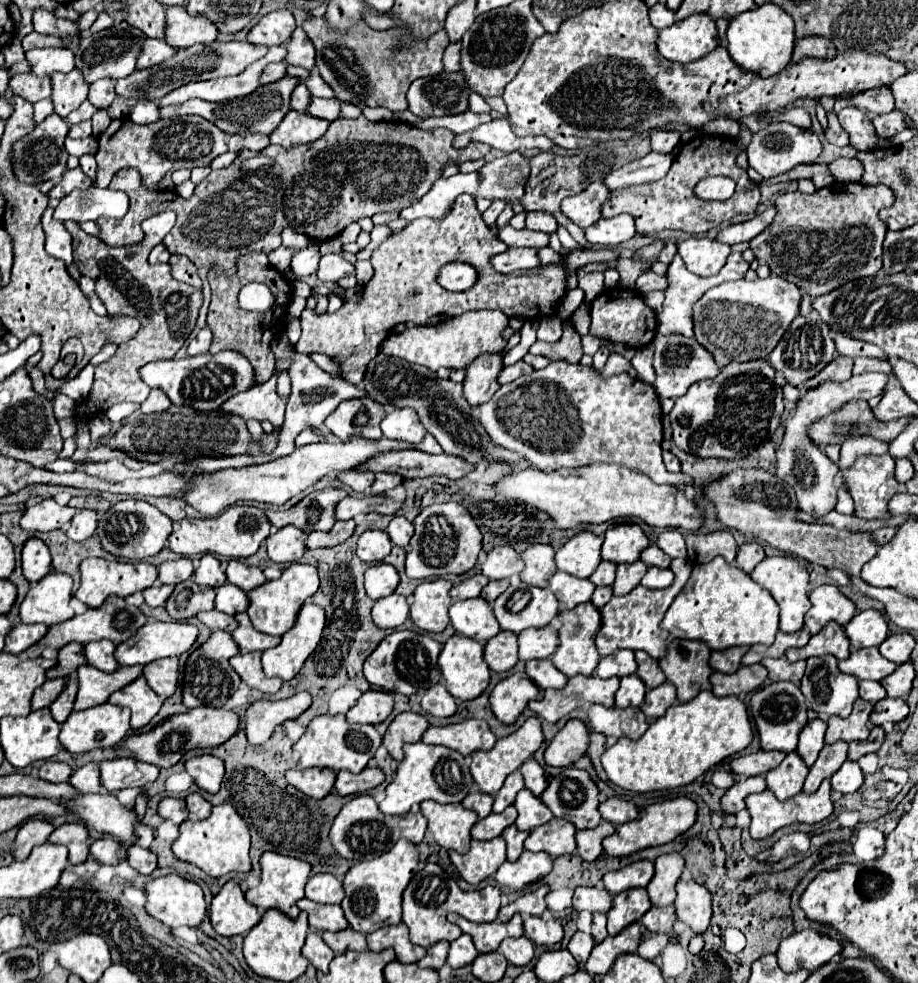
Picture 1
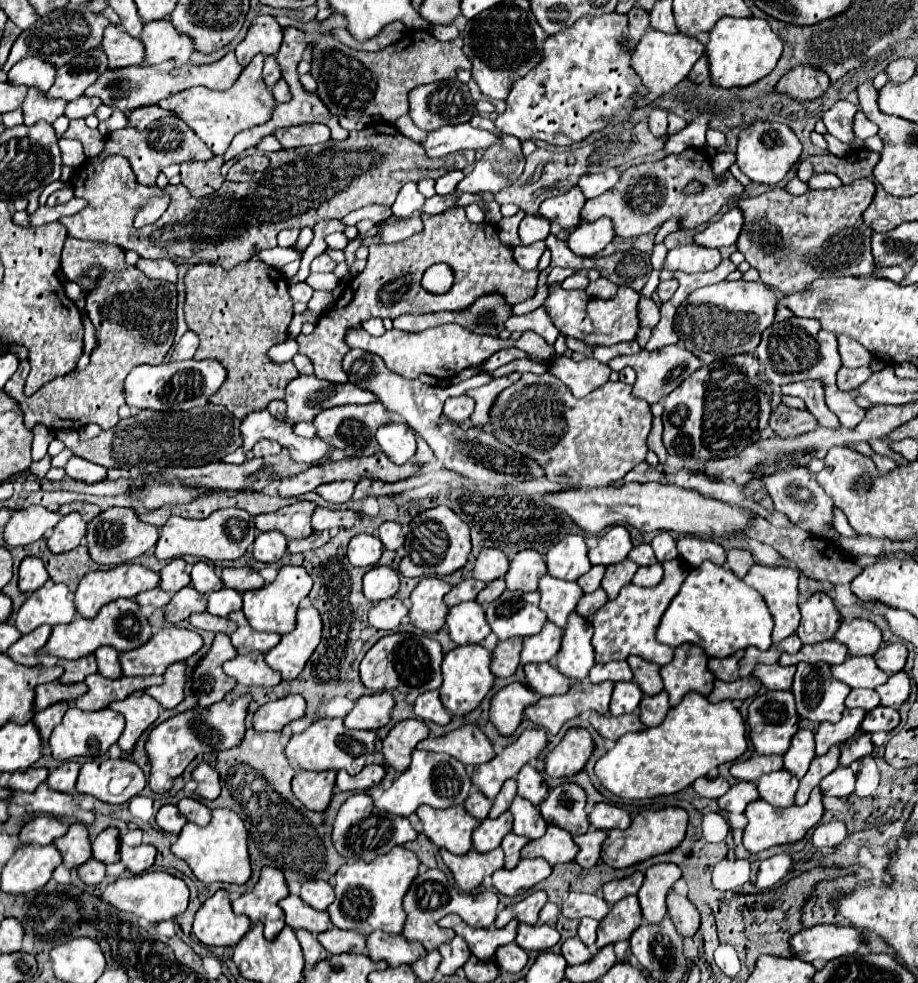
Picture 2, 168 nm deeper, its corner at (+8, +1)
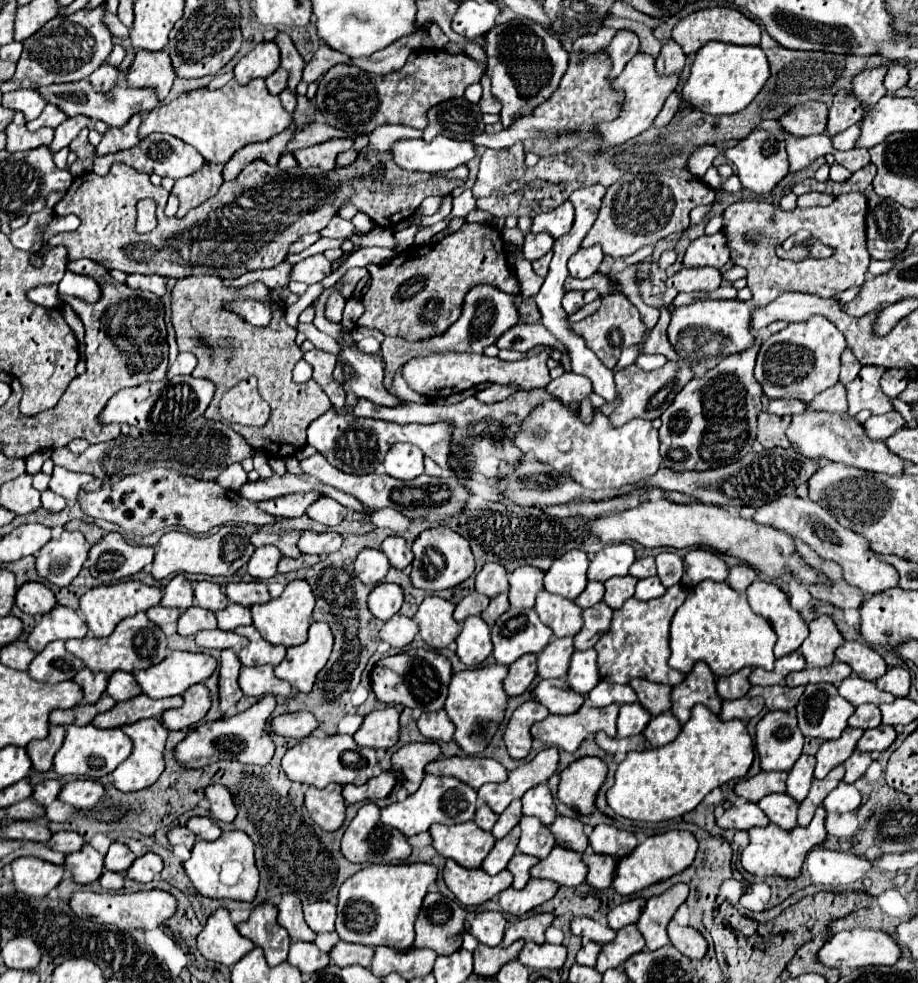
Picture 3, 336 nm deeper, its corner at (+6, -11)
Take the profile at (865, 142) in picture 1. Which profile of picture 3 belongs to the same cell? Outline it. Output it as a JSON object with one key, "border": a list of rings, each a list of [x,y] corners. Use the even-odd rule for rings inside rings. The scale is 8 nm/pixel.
{"border":[[[838,91],[836,97],[832,99],[830,107],[828,107],[828,127],[826,127],[826,135],[834,137],[836,133],[848,129],[854,123],[860,123],[860,119],[864,117],[864,107],[862,103],[848,91]]]}

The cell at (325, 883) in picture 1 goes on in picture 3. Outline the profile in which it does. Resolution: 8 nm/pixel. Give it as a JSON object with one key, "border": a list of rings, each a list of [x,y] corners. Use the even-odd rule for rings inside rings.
{"border":[[[316,901],[304,907],[304,917],[308,927],[314,933],[326,933],[334,931],[334,921],[336,921],[336,907],[328,901]]]}

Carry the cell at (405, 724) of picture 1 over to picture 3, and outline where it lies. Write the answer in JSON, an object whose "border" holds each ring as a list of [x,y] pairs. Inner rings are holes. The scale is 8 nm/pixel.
{"border":[[[408,743],[394,753],[392,771],[400,777],[400,783],[412,795],[418,791],[424,779],[424,767],[430,761],[436,761],[440,755],[442,751],[436,743]]]}

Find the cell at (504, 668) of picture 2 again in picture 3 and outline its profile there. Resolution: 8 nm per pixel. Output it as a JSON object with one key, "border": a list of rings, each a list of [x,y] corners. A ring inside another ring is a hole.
{"border":[[[522,655],[516,663],[512,663],[508,679],[504,681],[504,691],[510,697],[522,695],[536,675],[536,655]]]}

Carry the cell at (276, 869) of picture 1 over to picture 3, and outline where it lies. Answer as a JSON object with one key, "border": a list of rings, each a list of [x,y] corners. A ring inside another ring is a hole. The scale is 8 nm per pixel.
{"border":[[[258,905],[246,923],[236,927],[240,935],[248,937],[256,947],[264,951],[266,963],[276,967],[286,961],[290,937],[284,927],[276,923],[276,907],[274,905]]]}

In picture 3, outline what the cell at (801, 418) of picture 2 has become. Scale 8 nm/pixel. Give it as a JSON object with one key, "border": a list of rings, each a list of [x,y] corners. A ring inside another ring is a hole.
{"border":[[[766,411],[758,413],[758,435],[756,441],[764,447],[764,449],[772,449],[772,447],[790,447],[788,439],[784,439],[784,429],[788,425],[790,417],[776,417],[776,415],[768,415]]]}

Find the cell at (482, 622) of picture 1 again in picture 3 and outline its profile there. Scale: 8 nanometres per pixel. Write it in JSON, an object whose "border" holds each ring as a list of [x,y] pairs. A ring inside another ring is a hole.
{"border":[[[468,617],[462,623],[462,633],[456,639],[456,655],[466,667],[480,665],[492,653],[490,627],[482,617]]]}

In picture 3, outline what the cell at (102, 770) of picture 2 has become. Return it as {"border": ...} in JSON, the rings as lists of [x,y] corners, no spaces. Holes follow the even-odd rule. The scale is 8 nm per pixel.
{"border":[[[78,779],[78,781],[70,781],[62,787],[58,801],[68,803],[76,809],[92,809],[100,803],[102,795],[104,795],[104,787],[98,781]]]}

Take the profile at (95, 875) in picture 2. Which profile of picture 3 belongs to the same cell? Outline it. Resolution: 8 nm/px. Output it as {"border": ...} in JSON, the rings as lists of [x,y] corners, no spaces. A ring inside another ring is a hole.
{"border":[[[106,871],[106,873],[100,877],[100,885],[102,885],[102,889],[106,889],[106,891],[120,891],[120,889],[124,889],[124,875],[122,875],[122,873]]]}

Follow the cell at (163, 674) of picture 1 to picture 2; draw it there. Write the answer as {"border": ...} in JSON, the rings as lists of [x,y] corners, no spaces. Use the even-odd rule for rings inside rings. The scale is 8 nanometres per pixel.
{"border":[[[172,663],[164,671],[164,683],[152,685],[146,689],[150,697],[154,697],[162,707],[174,709],[184,699],[184,663]]]}

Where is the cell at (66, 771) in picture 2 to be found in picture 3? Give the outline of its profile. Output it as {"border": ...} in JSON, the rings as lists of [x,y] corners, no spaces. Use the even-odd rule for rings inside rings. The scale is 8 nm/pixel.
{"border":[[[42,781],[42,783],[34,785],[32,797],[42,807],[48,807],[52,801],[56,801],[56,795],[60,793],[60,787],[62,787],[60,781]]]}

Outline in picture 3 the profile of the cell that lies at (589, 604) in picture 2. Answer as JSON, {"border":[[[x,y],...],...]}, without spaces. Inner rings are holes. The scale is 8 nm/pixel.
{"border":[[[598,603],[596,607],[584,609],[582,617],[584,617],[584,627],[574,637],[574,647],[586,651],[596,645],[596,639],[600,639],[604,633],[610,631],[612,609],[606,603]]]}

